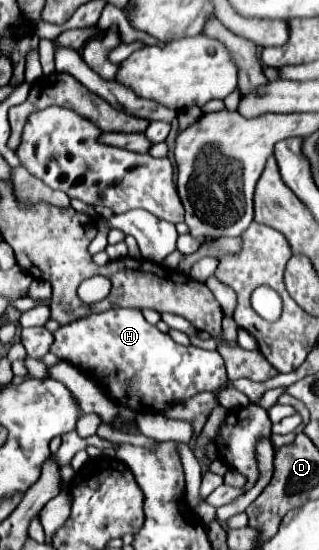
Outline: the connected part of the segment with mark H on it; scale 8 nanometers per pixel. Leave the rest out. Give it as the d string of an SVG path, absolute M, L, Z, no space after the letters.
M118 307L60 325L54 331L54 343L50 345L50 353L78 367L86 377L90 377L102 389L106 397L136 413L164 413L168 407L186 403L196 393L218 391L224 385L224 381L228 381L224 361L218 351L206 351L194 345L184 347L174 343L168 333L162 333L156 325L150 325L144 319L142 311L138 309Z

